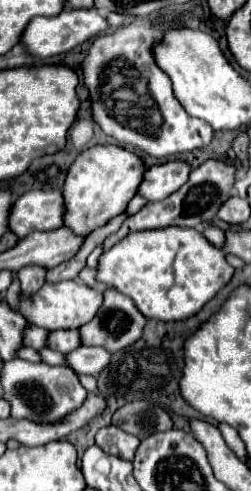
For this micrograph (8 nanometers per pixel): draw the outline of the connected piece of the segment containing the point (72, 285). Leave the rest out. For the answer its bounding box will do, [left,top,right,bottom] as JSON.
[21,280,103,330]

